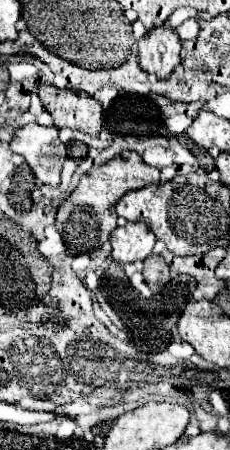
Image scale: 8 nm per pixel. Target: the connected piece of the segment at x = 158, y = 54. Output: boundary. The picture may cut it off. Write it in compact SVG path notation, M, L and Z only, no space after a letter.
M155 27L145 39L139 41L139 67L159 79L167 79L181 63L179 53L181 43L177 33L169 27Z

